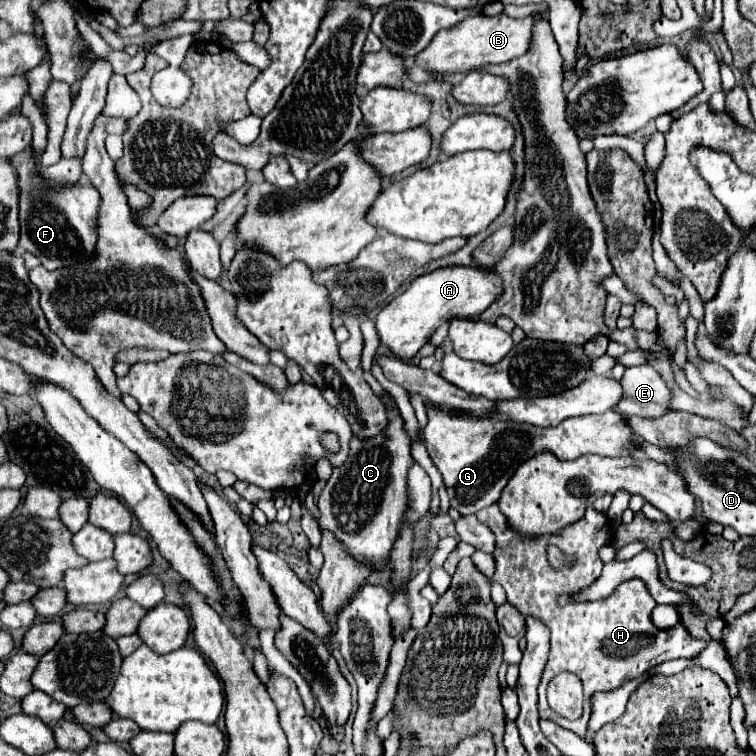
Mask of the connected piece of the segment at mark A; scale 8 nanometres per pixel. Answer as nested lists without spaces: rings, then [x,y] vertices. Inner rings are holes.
[[[451,266],[419,276],[401,296],[397,296],[379,312],[377,316],[379,344],[387,346],[395,356],[407,362],[415,358],[419,348],[443,322],[451,320],[453,316],[477,318],[481,310],[485,310],[493,302],[493,296],[497,296],[497,292],[501,292],[501,280],[497,280],[497,276],[489,272],[489,268]]]

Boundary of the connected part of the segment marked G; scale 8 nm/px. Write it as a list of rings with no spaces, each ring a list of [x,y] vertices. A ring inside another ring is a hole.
[[[615,410],[599,416],[569,418],[553,428],[533,428],[531,424],[509,424],[507,420],[497,422],[487,418],[457,420],[455,416],[445,416],[445,412],[429,412],[423,438],[431,460],[447,484],[451,506],[463,516],[477,514],[481,508],[499,502],[501,490],[517,466],[539,452],[551,452],[559,460],[575,460],[585,454],[625,456],[637,446],[633,432],[629,432],[623,416]]]

